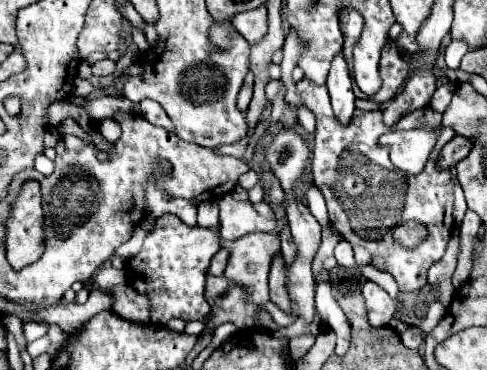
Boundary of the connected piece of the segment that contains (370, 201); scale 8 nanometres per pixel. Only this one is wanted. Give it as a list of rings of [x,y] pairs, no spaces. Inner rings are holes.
[[[303,77],[297,83],[297,93],[303,97],[305,105],[315,113],[317,117],[317,131],[315,131],[315,143],[313,143],[313,159],[311,159],[311,171],[315,177],[315,187],[323,193],[325,201],[327,201],[327,209],[329,209],[329,221],[331,225],[343,233],[343,237],[351,243],[351,245],[361,245],[365,247],[371,257],[373,257],[373,265],[381,271],[389,271],[399,289],[401,291],[419,291],[423,285],[427,285],[427,269],[437,263],[445,253],[445,245],[449,241],[453,231],[453,185],[451,185],[451,173],[449,171],[437,171],[437,159],[439,151],[443,149],[443,145],[447,141],[451,141],[455,137],[453,129],[443,127],[441,123],[441,113],[431,111],[429,107],[419,109],[415,113],[409,113],[407,117],[399,119],[393,129],[435,129],[439,131],[437,143],[433,147],[433,151],[429,156],[429,161],[423,171],[418,175],[405,175],[401,171],[397,171],[389,157],[387,151],[383,147],[377,145],[377,139],[383,135],[385,131],[385,123],[383,123],[383,115],[381,111],[355,111],[351,121],[347,125],[339,123],[333,109],[331,109],[331,101],[329,101],[329,93],[325,85],[317,85],[311,79]],[[407,221],[417,221],[421,225],[427,227],[427,237],[425,241],[421,241],[414,249],[407,249],[398,244],[393,239],[393,229],[399,223],[407,223]]]

